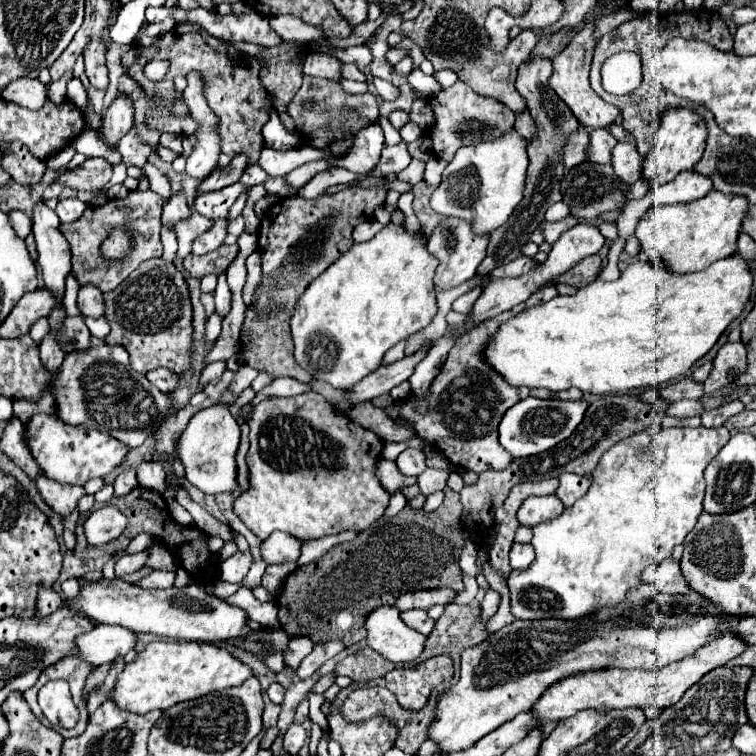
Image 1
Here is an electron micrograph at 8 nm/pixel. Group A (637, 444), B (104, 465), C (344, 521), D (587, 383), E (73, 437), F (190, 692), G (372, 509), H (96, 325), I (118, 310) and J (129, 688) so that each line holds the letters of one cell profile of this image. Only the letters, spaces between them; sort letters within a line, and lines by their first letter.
A
B E
C G
D
F J
H
I

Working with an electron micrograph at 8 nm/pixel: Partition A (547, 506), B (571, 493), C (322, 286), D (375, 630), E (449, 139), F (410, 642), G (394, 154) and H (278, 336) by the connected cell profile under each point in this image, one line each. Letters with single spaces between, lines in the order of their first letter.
A
B
C
D F
E
G
H

